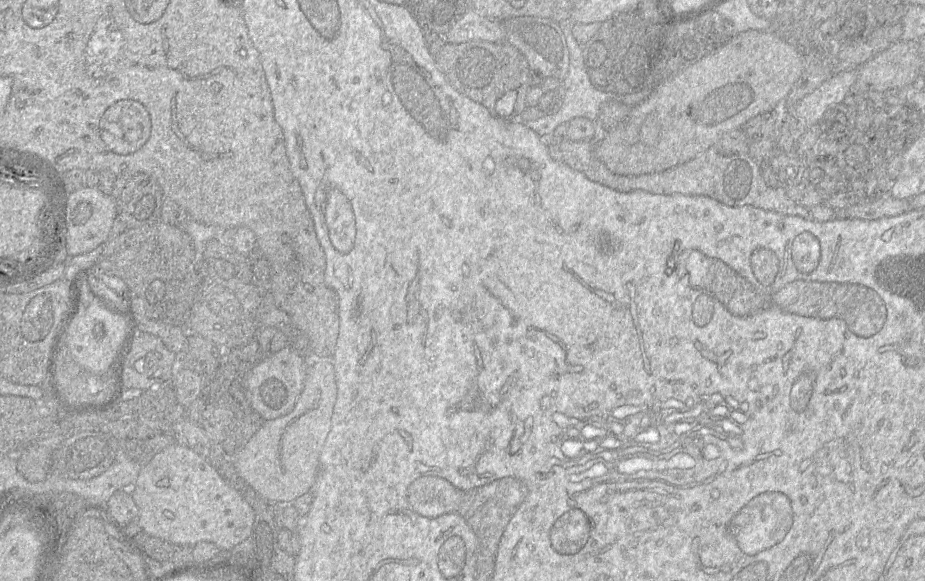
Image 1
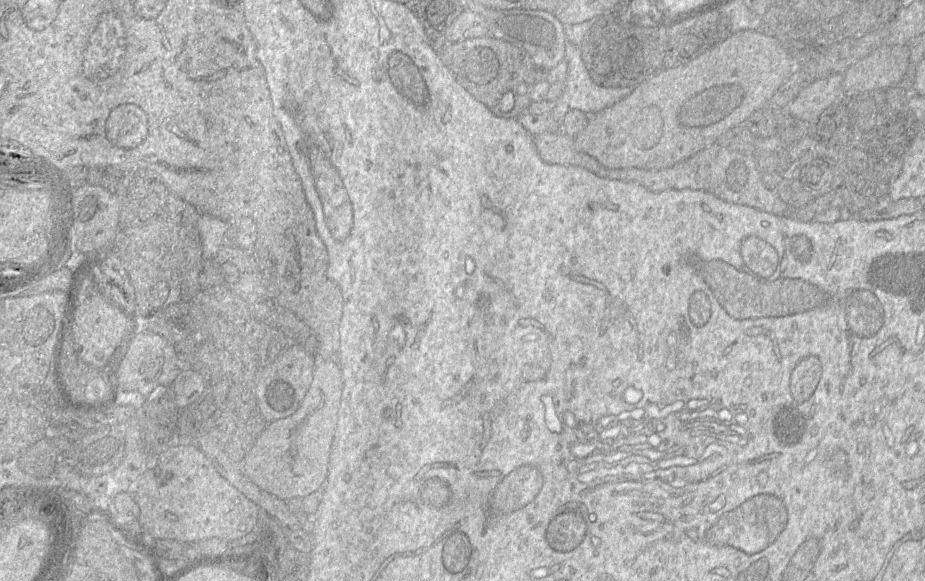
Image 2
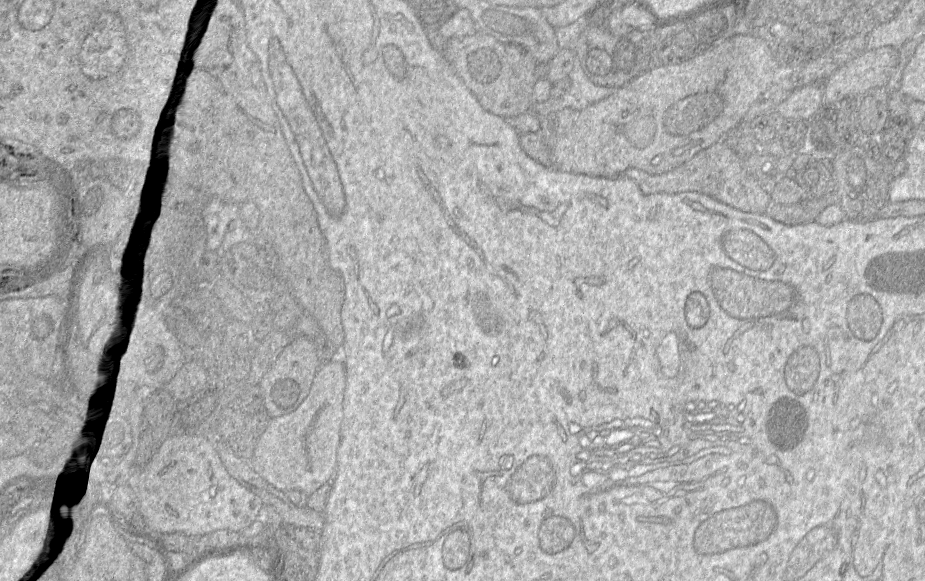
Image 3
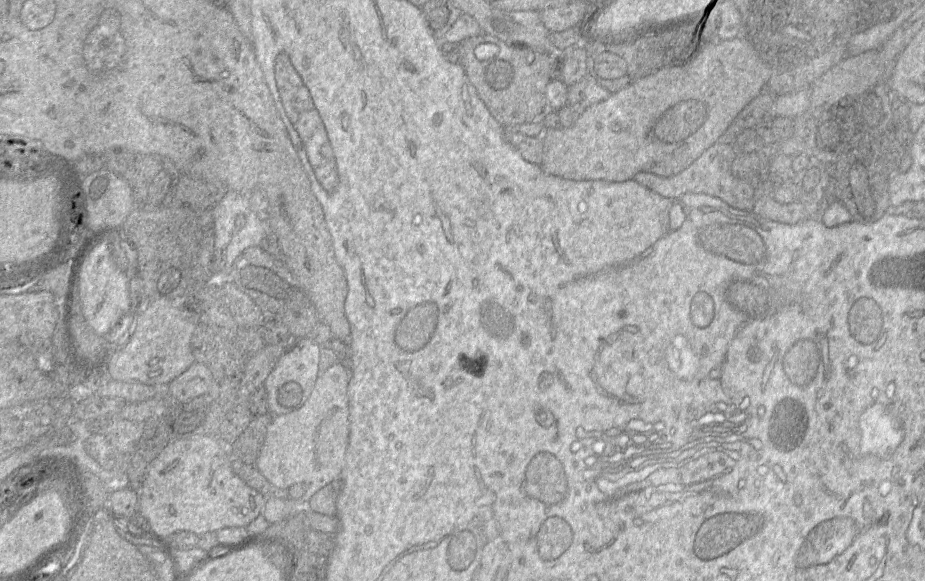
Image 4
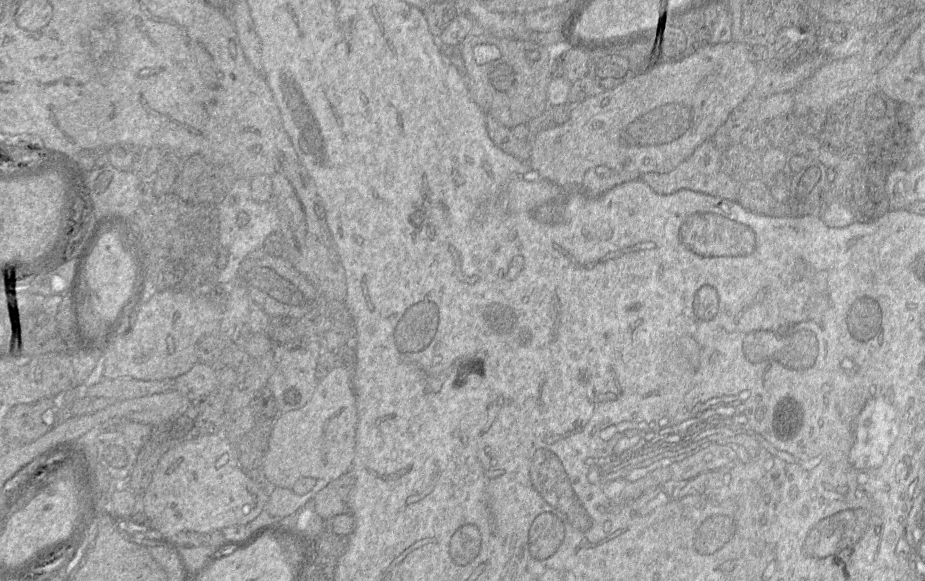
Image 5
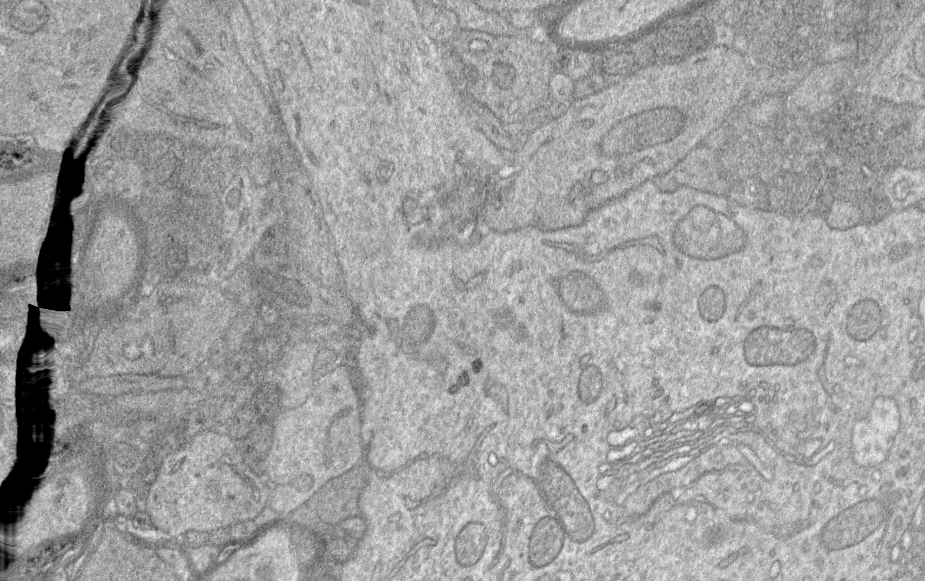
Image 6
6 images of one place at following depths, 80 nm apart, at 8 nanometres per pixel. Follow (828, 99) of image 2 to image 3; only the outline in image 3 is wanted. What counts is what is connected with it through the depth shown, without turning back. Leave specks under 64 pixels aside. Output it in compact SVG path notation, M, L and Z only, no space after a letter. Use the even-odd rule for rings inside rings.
M812 83L801 88L796 88L789 97L776 108L776 113L786 119L809 121L822 106L823 83Z

